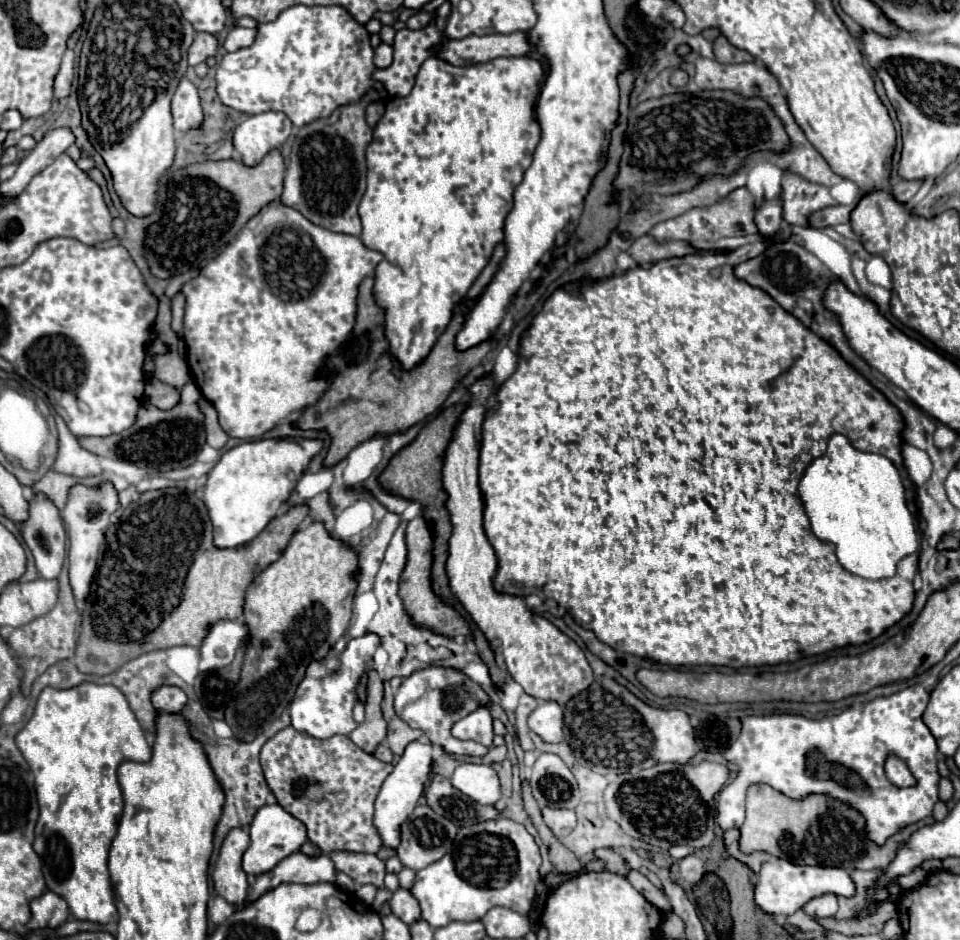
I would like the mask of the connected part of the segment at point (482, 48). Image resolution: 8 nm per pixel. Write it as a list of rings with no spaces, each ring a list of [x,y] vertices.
[[[443,2],[433,12],[433,18],[427,26],[423,26],[419,30],[401,28],[395,34],[395,40],[393,40],[395,54],[393,54],[391,66],[377,68],[373,72],[373,78],[385,86],[385,90],[391,98],[403,98],[413,90],[415,76],[417,76],[421,64],[431,56],[437,56],[437,58],[441,58],[441,60],[445,60],[453,66],[471,66],[471,64],[477,64],[477,62],[489,62],[489,60],[499,58],[499,56],[527,56],[535,50],[535,46],[529,40],[529,34],[523,34],[523,32],[485,34],[485,36],[467,36],[467,38],[461,38],[461,40],[451,40],[451,38],[445,36],[445,20],[447,20],[449,14],[451,14],[451,4]]]

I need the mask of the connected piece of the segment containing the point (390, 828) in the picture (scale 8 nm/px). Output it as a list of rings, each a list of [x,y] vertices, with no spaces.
[[[415,740],[405,748],[401,760],[395,764],[395,770],[383,782],[375,802],[375,828],[379,836],[383,838],[385,846],[391,846],[391,848],[399,846],[399,826],[417,806],[417,800],[425,790],[425,784],[429,780],[429,774],[433,772],[433,766],[435,766],[433,744],[427,740]]]

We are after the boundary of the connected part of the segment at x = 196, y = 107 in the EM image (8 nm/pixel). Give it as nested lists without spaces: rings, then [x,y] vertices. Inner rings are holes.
[[[181,78],[175,90],[171,112],[173,112],[173,124],[177,130],[189,130],[193,126],[199,126],[203,120],[197,88],[187,78]]]

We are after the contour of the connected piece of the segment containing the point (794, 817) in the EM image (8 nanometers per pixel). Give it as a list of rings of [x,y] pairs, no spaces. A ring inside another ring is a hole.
[[[755,784],[747,792],[747,818],[741,826],[739,850],[743,854],[767,852],[793,864],[883,870],[895,860],[899,846],[905,844],[911,838],[911,834],[915,834],[919,828],[931,822],[933,820],[927,818],[919,824],[907,826],[899,834],[891,836],[891,840],[887,840],[885,846],[879,848],[865,838],[865,820],[851,806],[839,804],[839,800],[831,800],[827,796],[807,796],[807,800],[791,800],[781,792],[775,792],[767,784]]]

